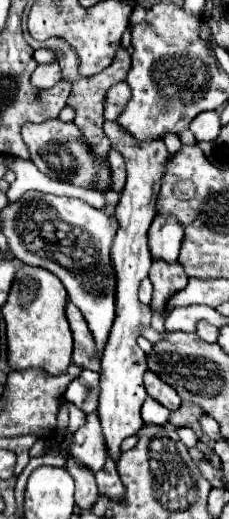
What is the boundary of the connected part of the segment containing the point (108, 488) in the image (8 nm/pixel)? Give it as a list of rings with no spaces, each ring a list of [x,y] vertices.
[[[110,457],[106,458],[100,475],[96,475],[96,481],[98,481],[98,491],[104,493],[106,497],[112,497],[118,501],[124,495],[124,487],[120,485],[120,479],[116,473],[116,463]]]

